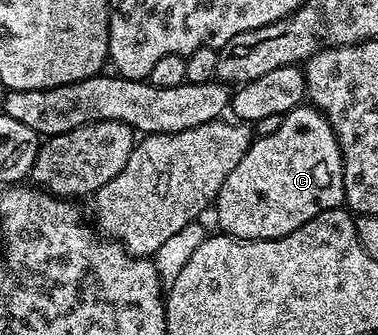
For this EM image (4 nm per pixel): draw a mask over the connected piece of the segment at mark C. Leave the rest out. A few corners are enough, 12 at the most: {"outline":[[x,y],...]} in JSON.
{"outline":[[325,115],[250,141],[215,199],[232,238],[282,238],[345,200]]}

